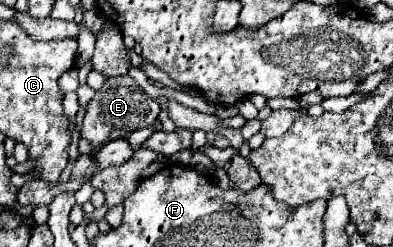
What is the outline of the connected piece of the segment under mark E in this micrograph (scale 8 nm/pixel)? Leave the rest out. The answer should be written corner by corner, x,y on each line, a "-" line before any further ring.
129,75
109,77
103,89
97,91
87,105
81,137
87,139
93,147
97,147
95,151
99,151
99,147
103,147
107,141
119,139
119,135
125,137
131,131
151,127
155,119
157,119
157,103
149,95
141,93

